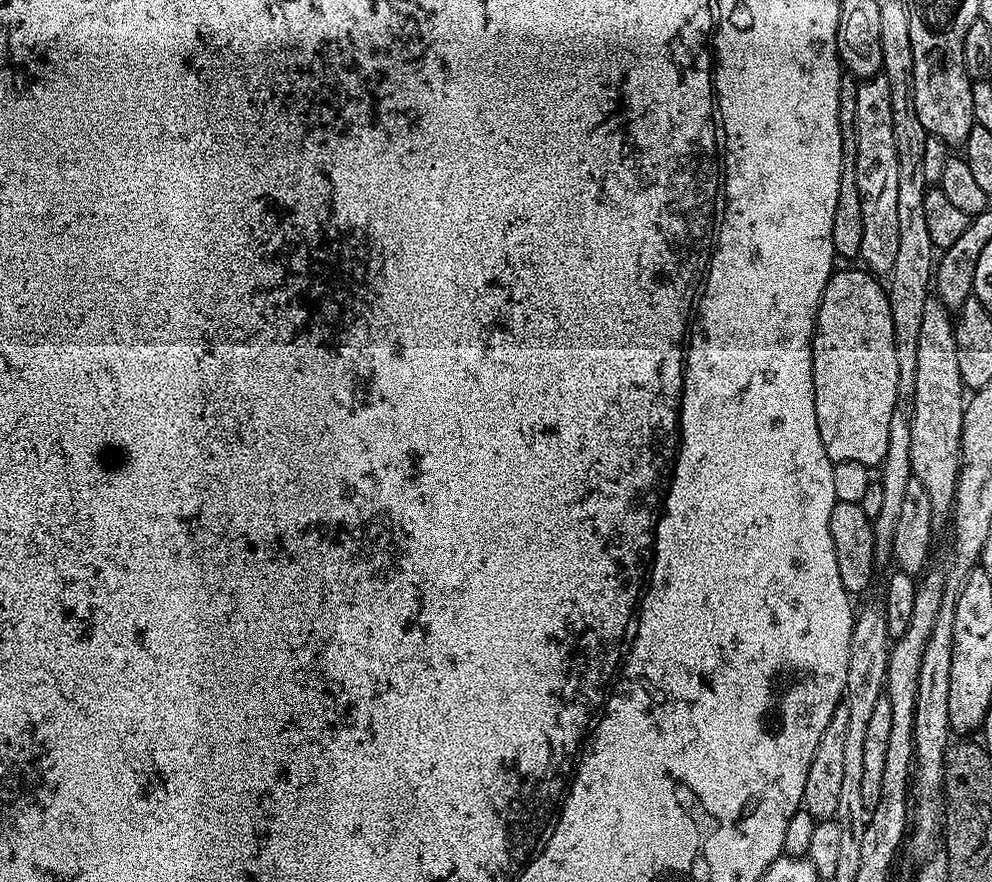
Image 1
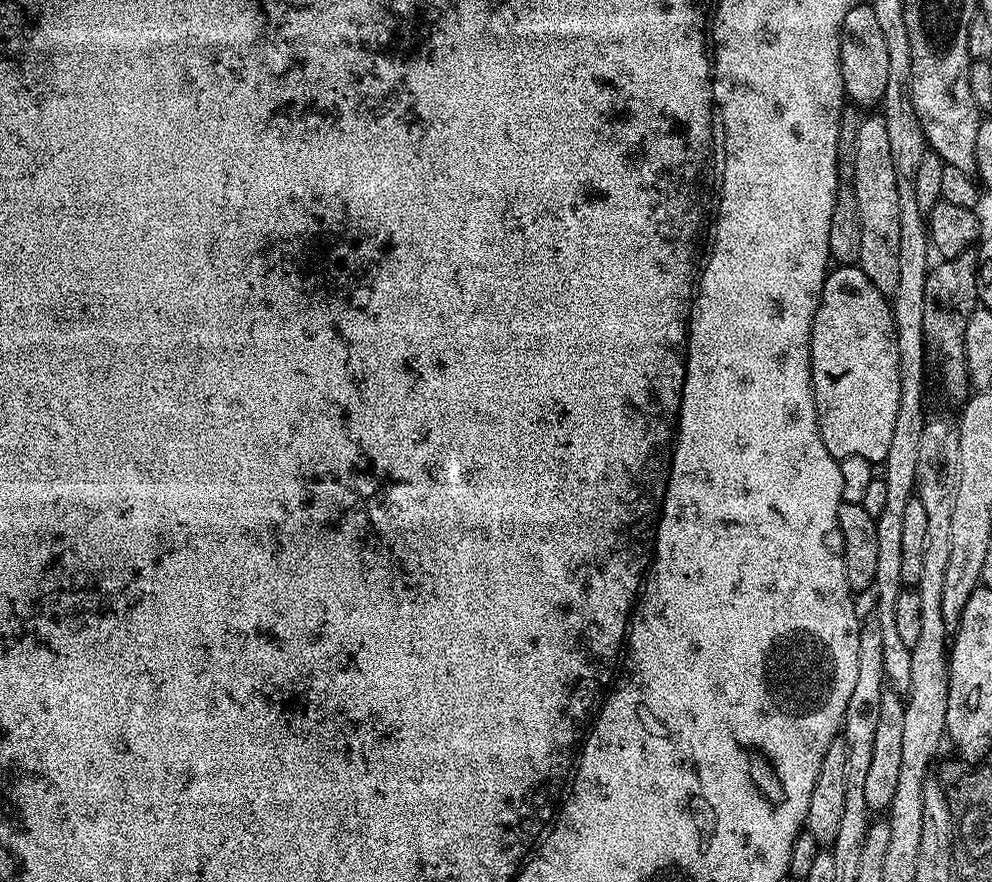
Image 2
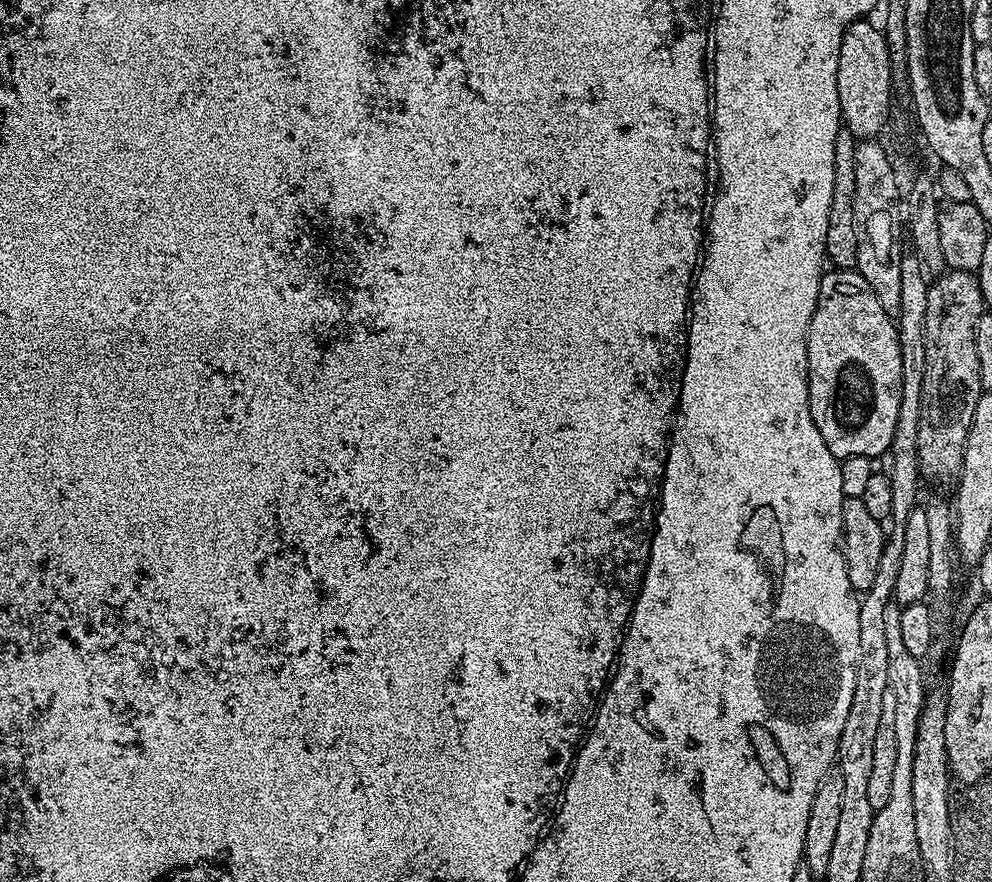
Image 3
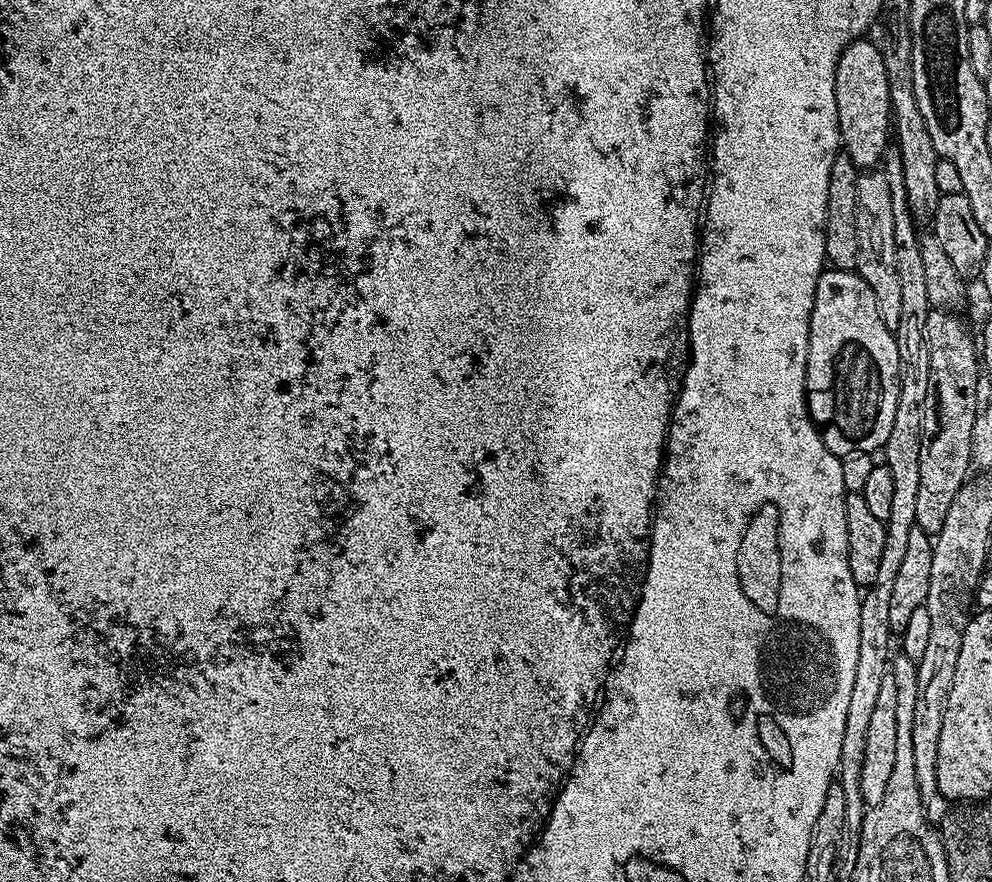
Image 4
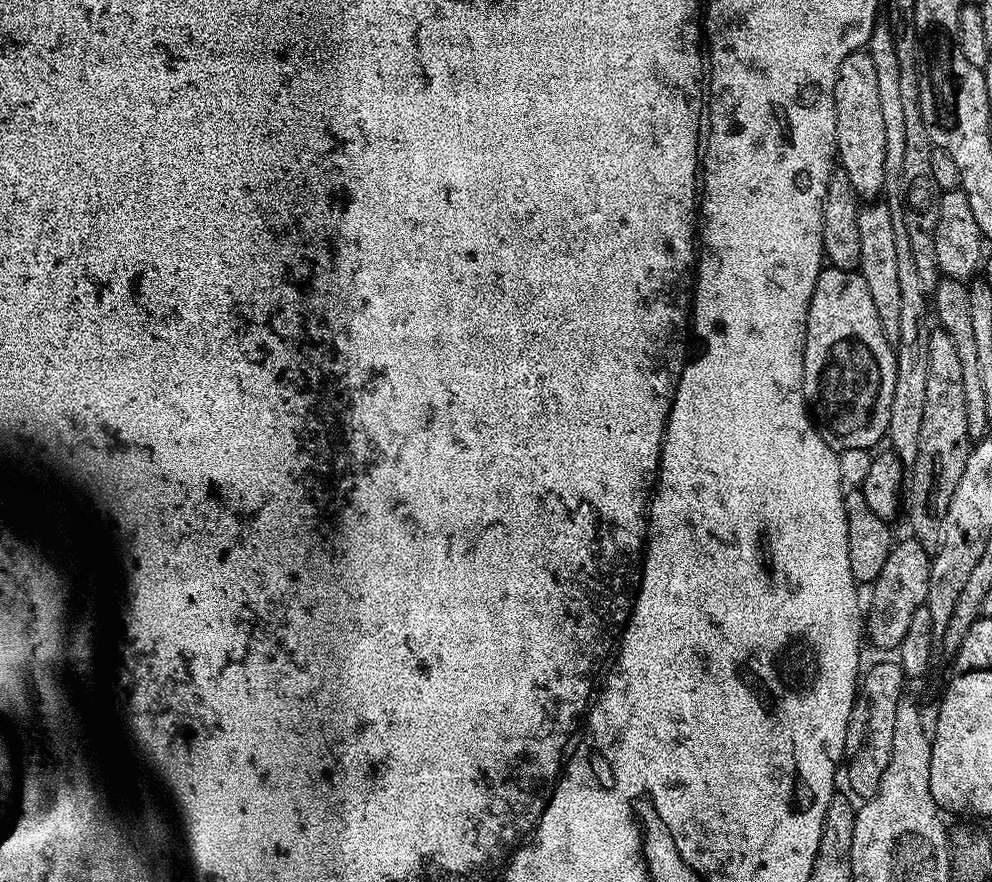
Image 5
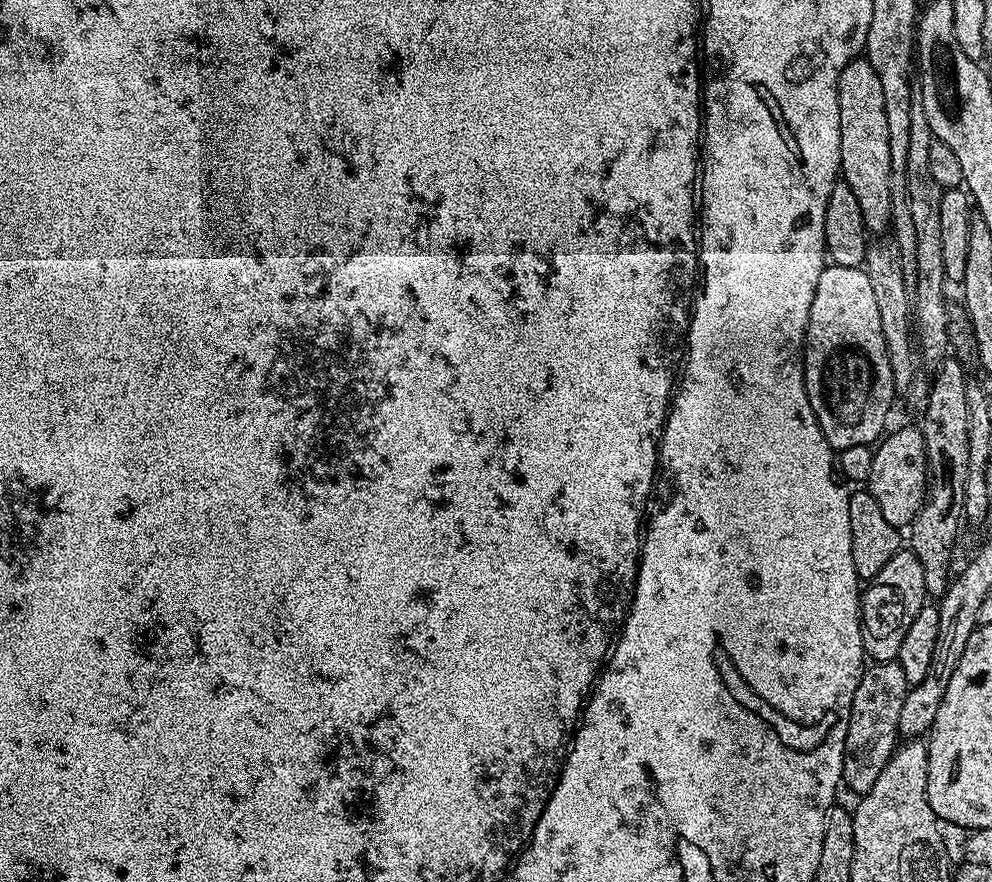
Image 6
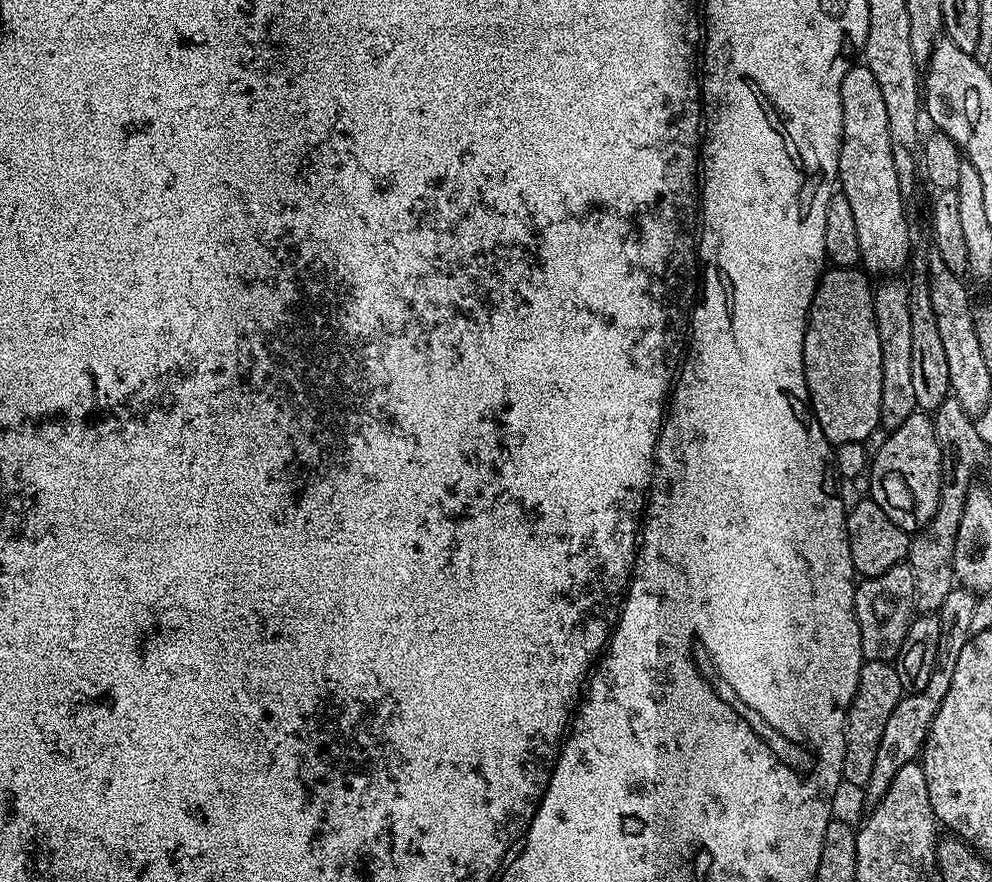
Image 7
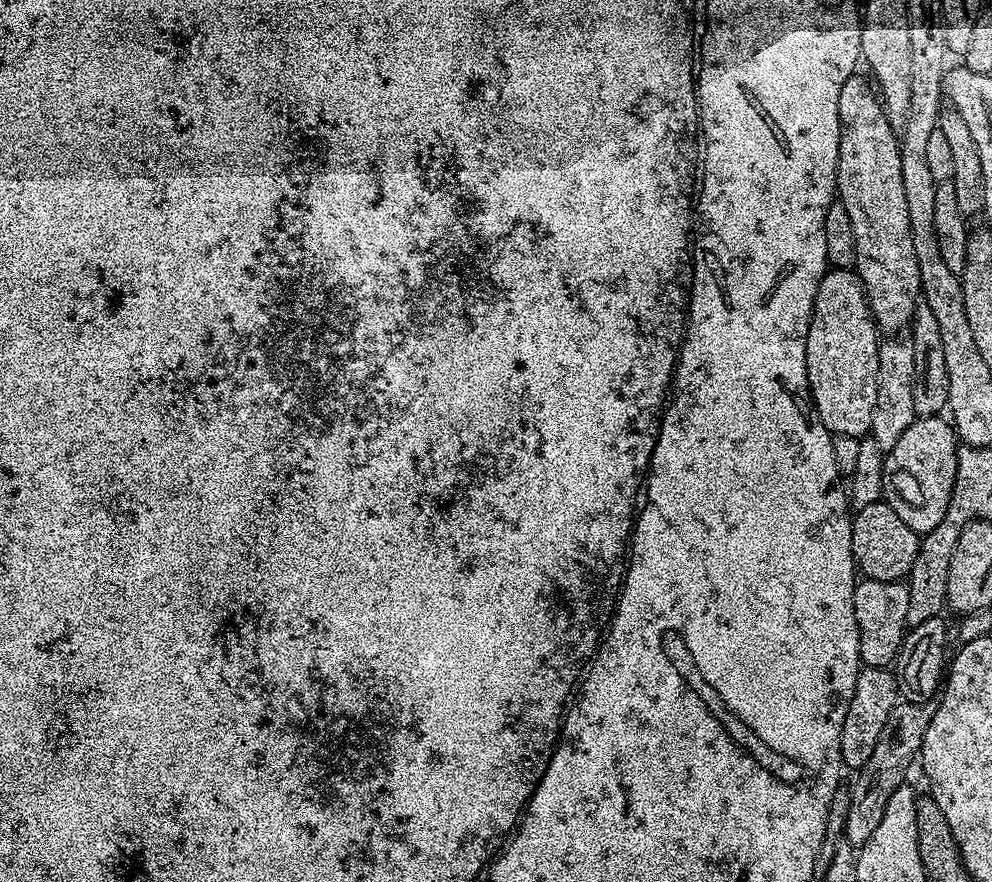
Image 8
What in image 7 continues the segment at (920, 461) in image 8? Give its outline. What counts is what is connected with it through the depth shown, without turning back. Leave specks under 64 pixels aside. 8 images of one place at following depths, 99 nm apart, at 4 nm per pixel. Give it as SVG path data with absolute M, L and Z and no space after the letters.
M917 410L897 428L887 433L884 445L870 460L867 473L870 499L878 502L887 516L898 522L902 530L915 534L924 528L938 510L940 483L942 482L942 450L938 434L934 434L934 419L929 413Z

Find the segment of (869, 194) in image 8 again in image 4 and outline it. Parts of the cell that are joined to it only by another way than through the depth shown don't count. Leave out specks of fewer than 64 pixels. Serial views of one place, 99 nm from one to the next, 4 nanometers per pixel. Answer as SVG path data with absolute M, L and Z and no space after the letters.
M861 38L844 48L844 53L838 58L834 98L838 102L838 126L843 155L850 157L857 169L875 169L890 147L892 128L890 86L886 82L886 62L879 43L871 44L868 38Z

